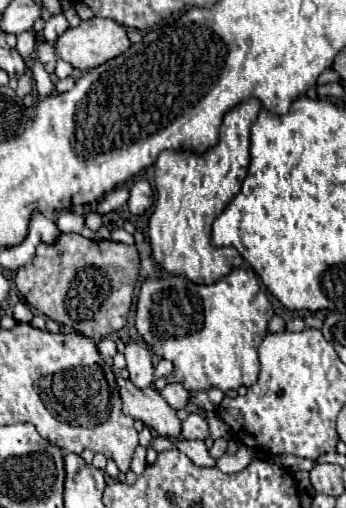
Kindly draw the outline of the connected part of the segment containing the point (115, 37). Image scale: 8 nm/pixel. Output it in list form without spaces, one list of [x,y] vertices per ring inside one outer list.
[[[91,18],[91,20],[85,20],[77,28],[65,30],[65,34],[59,36],[59,40],[53,44],[57,56],[67,60],[69,64],[73,64],[73,68],[79,68],[79,70],[97,68],[97,66],[105,64],[107,60],[117,58],[119,54],[127,52],[129,46],[131,46],[131,40],[127,36],[125,26],[113,22],[111,18]]]

